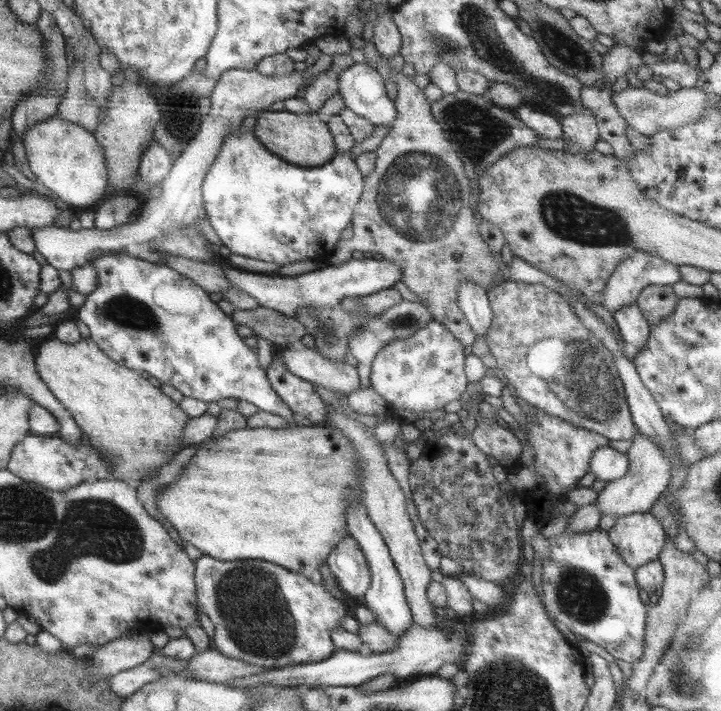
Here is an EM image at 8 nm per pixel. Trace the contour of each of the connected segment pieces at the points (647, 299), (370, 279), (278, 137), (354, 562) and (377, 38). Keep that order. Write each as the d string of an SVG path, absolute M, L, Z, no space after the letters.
M649 285L641 290L636 303L651 328L673 313L677 299L679 296L673 292L671 285Z
M366 255L360 260L351 258L343 264L323 268L295 275L292 277L279 277L273 274L254 273L244 271L232 266L220 267L229 280L231 287L249 294L255 298L259 305L277 311L285 316L295 318L301 307L323 307L336 305L345 297L362 297L374 292L391 288L395 282L401 280L401 267L387 260L373 260Z
M288 111L257 112L253 136L269 152L297 166L321 166L338 152L333 137L325 122L321 122L315 113L297 115Z
M349 535L341 538L325 559L333 580L349 597L364 597L370 583L367 561Z
M387 4L383 16L376 18L373 28L373 43L379 56L391 59L401 47L401 36L390 15L395 8Z

